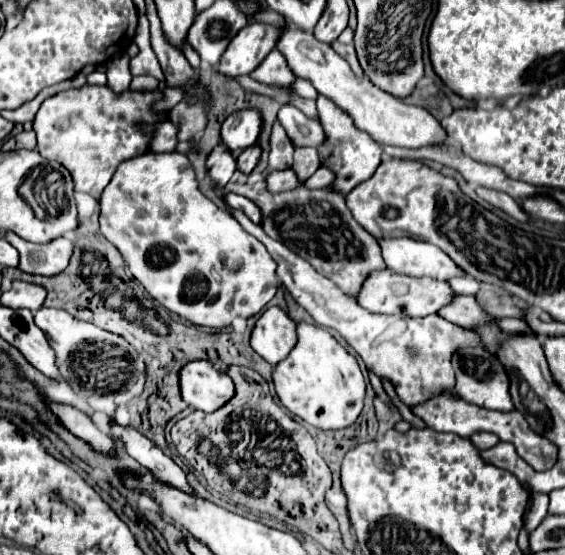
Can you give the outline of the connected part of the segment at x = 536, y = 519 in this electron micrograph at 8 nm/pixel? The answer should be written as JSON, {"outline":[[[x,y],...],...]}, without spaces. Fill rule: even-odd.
{"outline":[[[538,492],[532,494],[525,512],[525,528],[527,530],[535,530],[535,526],[541,524],[543,516],[547,516],[548,503],[548,494]]]}

